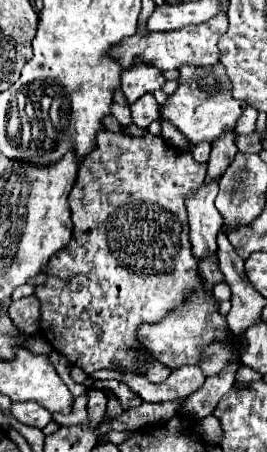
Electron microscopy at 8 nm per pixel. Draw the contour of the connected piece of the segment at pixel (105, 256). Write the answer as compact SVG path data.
M101 130L95 136L95 148L93 152L89 152L81 162L79 162L79 176L77 182L69 194L69 206L71 206L71 218L73 218L73 236L69 240L69 244L65 248L61 248L59 252L55 252L47 266L43 268L43 272L47 274L47 280L35 288L35 296L41 302L41 334L51 342L51 346L55 348L55 352L63 354L73 366L79 366L83 372L91 374L95 370L101 368L141 368L145 372L147 380L151 382L163 382L167 380L169 372L161 363L147 362L145 360L145 352L139 350L139 342L137 342L137 326L143 322L151 322L151 320L161 320L163 316L167 316L167 312L171 308L175 308L175 304L179 304L179 300L183 300L183 296L187 296L187 292L191 292L191 288L203 284L199 280L199 274L195 272L195 256L191 254L191 244L189 244L189 224L187 224L187 208L185 208L185 196L195 192L195 188L199 188L205 182L205 174L207 174L207 164L199 164L193 160L189 150L181 150L175 146L169 146L167 142L163 142L161 138L153 136L153 134L143 134L139 138L131 138L119 132L109 132L109 130Z

